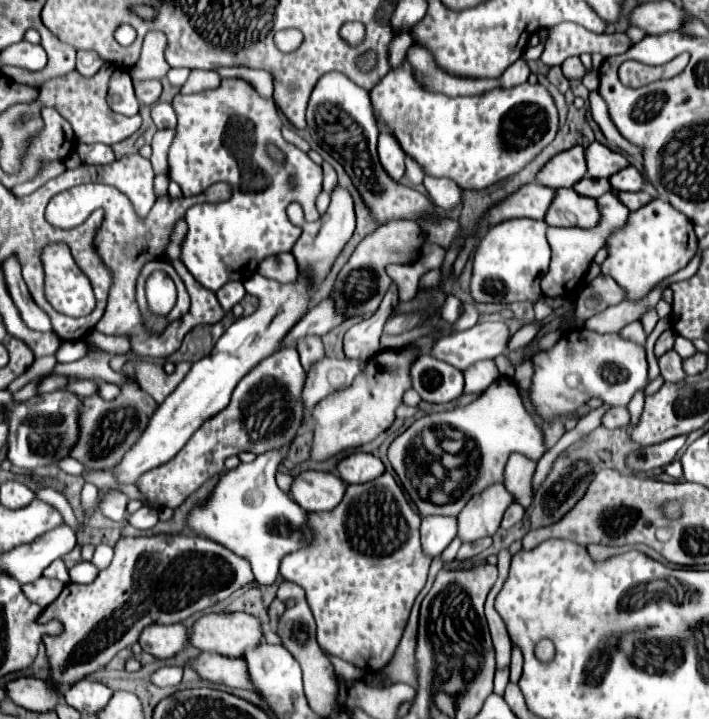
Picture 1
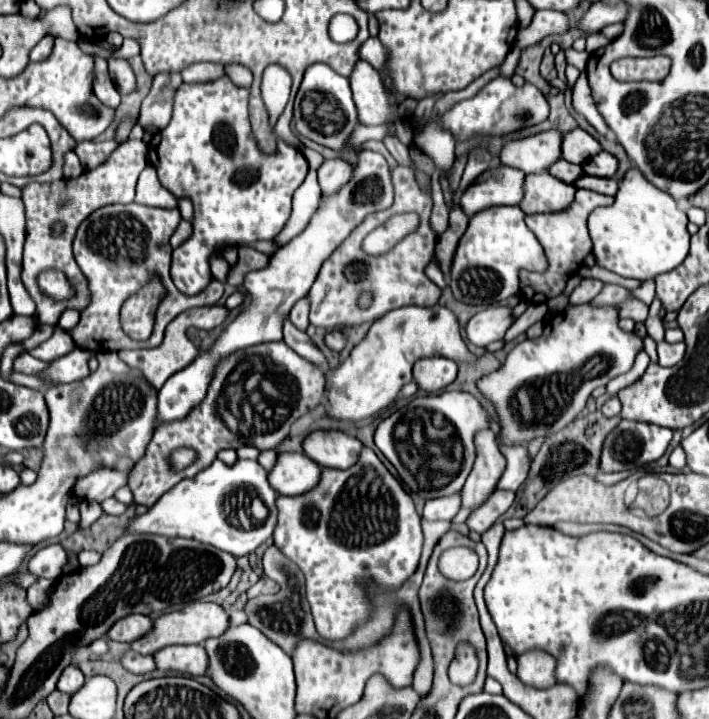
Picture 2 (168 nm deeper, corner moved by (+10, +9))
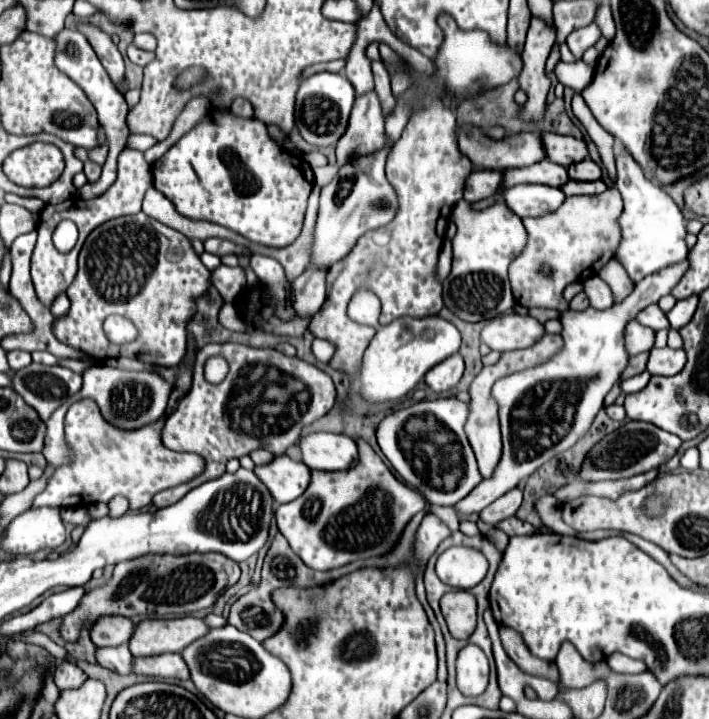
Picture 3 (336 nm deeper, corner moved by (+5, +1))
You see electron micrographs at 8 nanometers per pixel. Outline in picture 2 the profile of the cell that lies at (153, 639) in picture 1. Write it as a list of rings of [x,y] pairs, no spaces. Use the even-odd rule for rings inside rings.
[[[128,615],[128,617],[122,617],[120,621],[116,621],[106,637],[112,639],[112,641],[126,641],[126,643],[132,643],[136,639],[140,639],[144,633],[148,633],[148,629],[152,629],[152,619],[146,617],[146,615]]]

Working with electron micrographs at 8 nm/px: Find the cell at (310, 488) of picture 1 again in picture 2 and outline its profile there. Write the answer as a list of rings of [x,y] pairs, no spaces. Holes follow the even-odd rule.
[[[278,453],[278,459],[268,473],[268,483],[280,495],[300,495],[316,487],[320,473],[320,465],[304,453]]]

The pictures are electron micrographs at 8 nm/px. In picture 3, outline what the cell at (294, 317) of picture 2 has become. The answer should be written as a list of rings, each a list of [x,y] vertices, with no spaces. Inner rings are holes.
[[[307,267],[291,285],[291,301],[301,317],[311,319],[325,303],[325,271]]]

